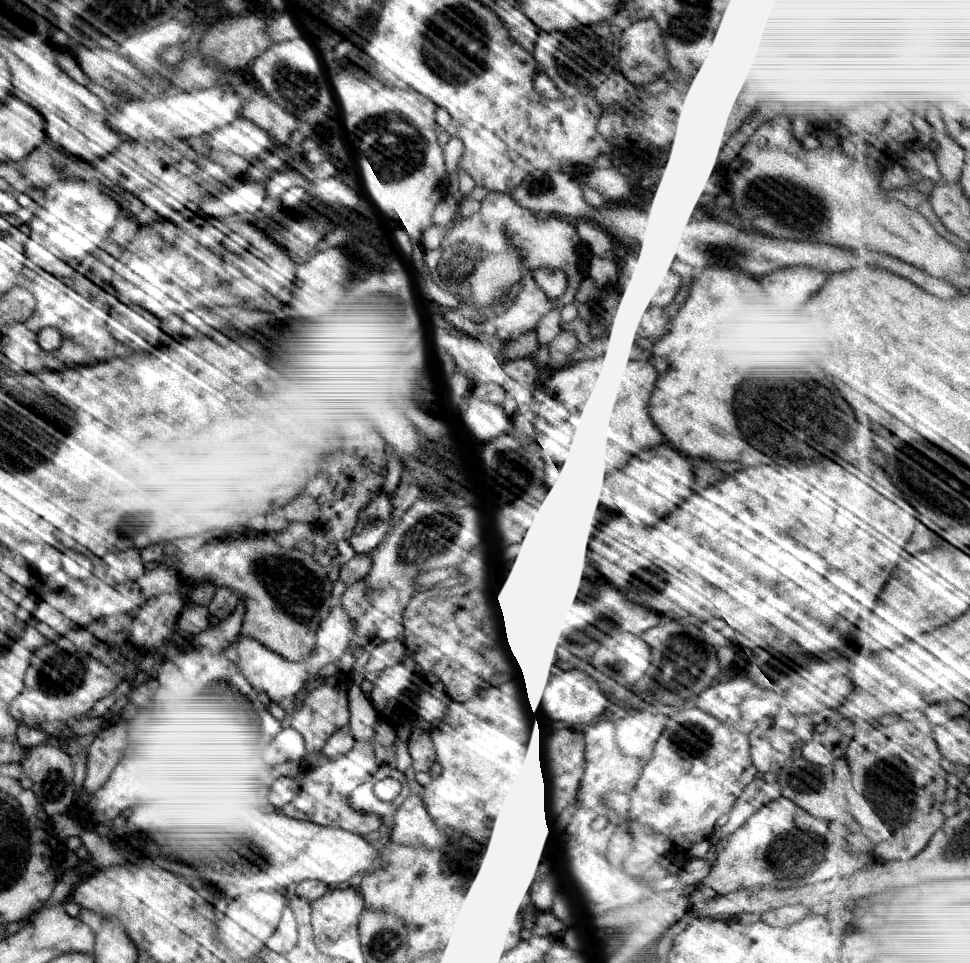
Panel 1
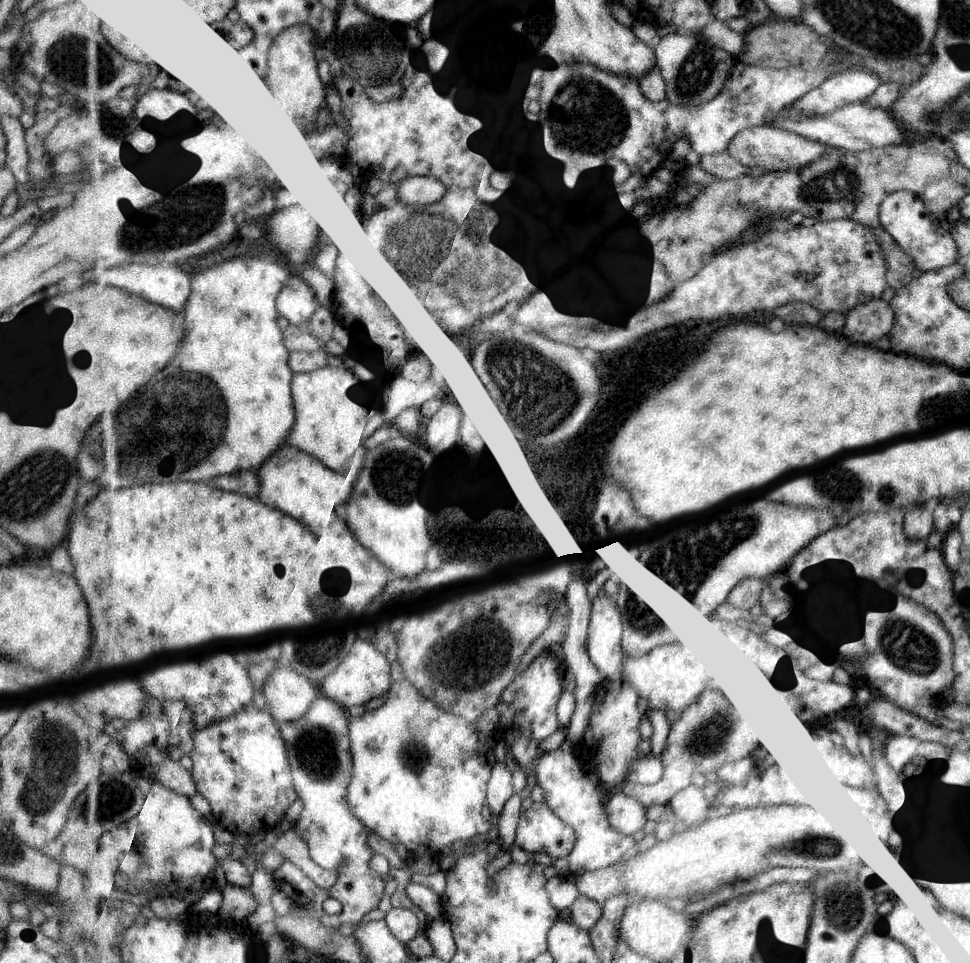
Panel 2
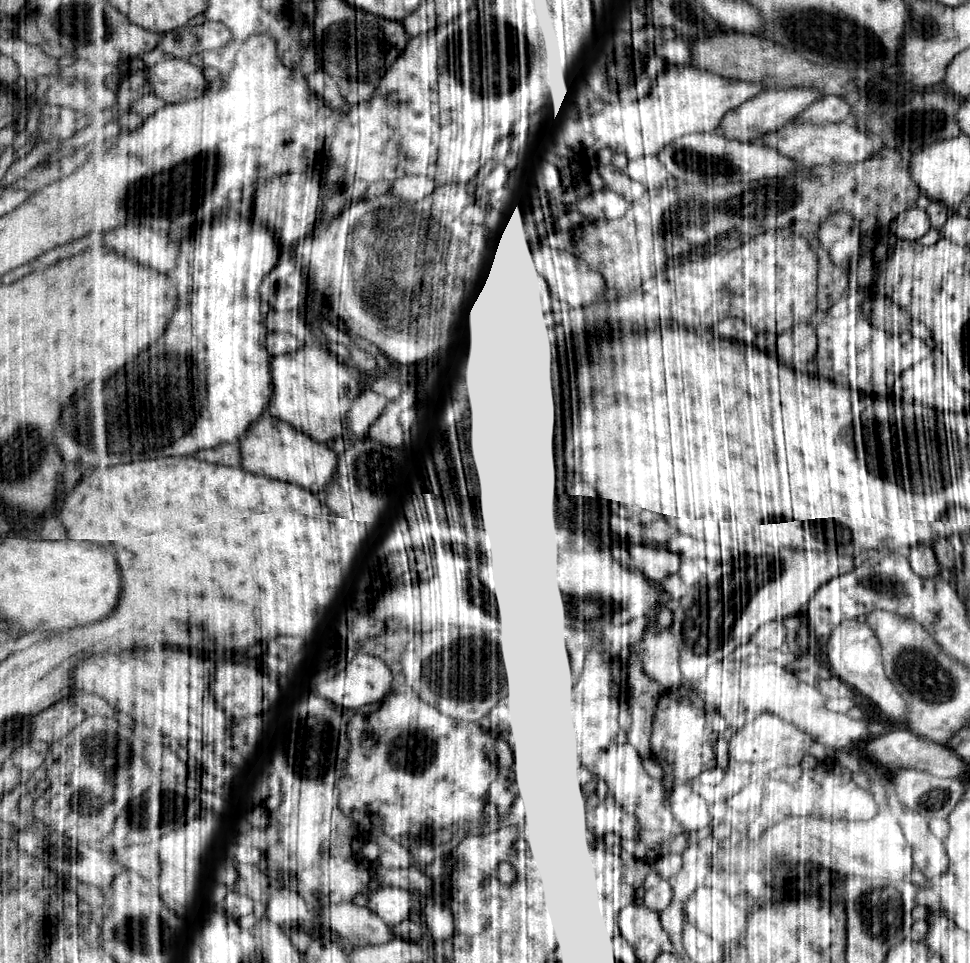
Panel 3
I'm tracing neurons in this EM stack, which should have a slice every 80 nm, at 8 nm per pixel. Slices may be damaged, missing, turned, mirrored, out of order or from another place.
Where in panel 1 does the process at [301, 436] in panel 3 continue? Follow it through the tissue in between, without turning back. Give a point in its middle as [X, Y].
[644, 490]

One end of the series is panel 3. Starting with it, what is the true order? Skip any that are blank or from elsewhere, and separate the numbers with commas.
3, 2, 1

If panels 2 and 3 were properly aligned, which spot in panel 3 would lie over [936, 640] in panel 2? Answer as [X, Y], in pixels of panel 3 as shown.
[957, 675]

